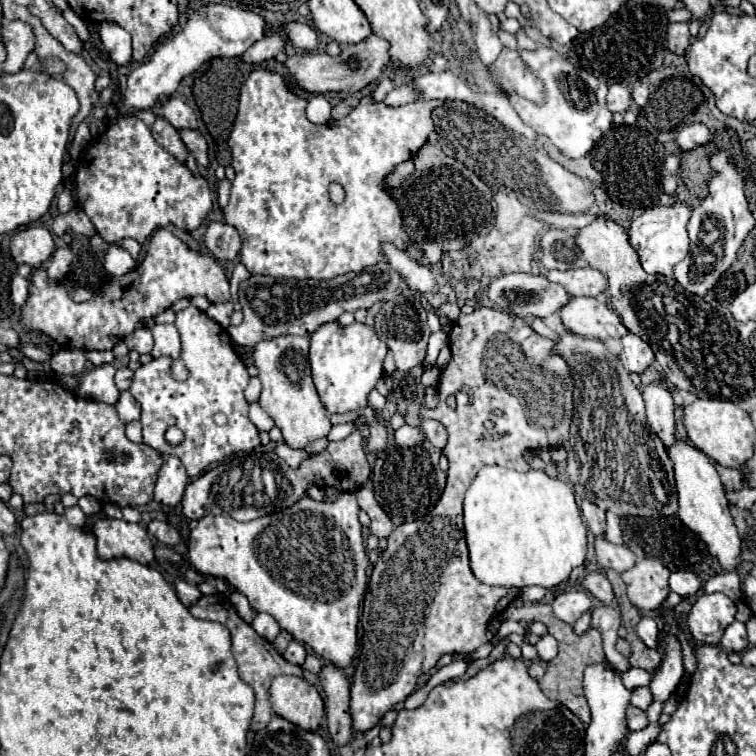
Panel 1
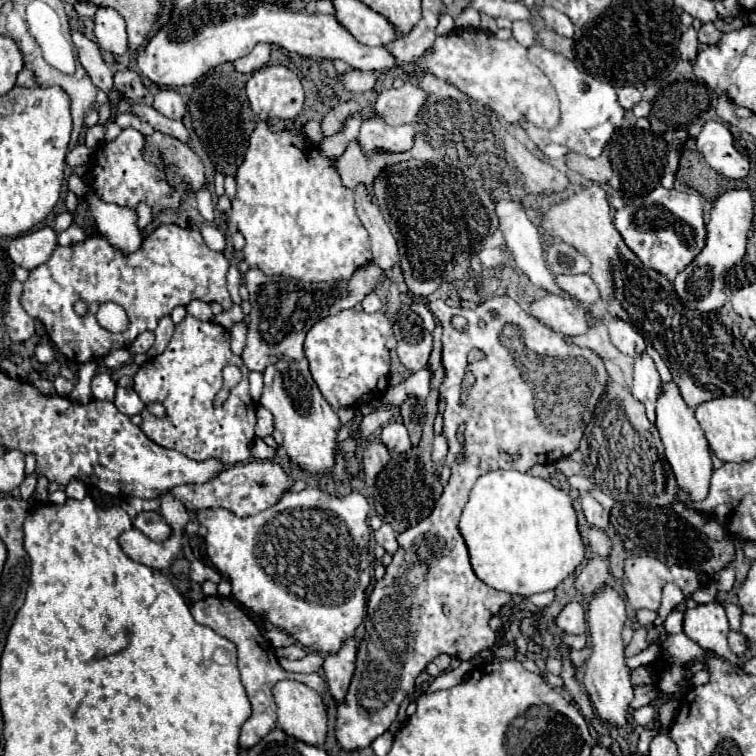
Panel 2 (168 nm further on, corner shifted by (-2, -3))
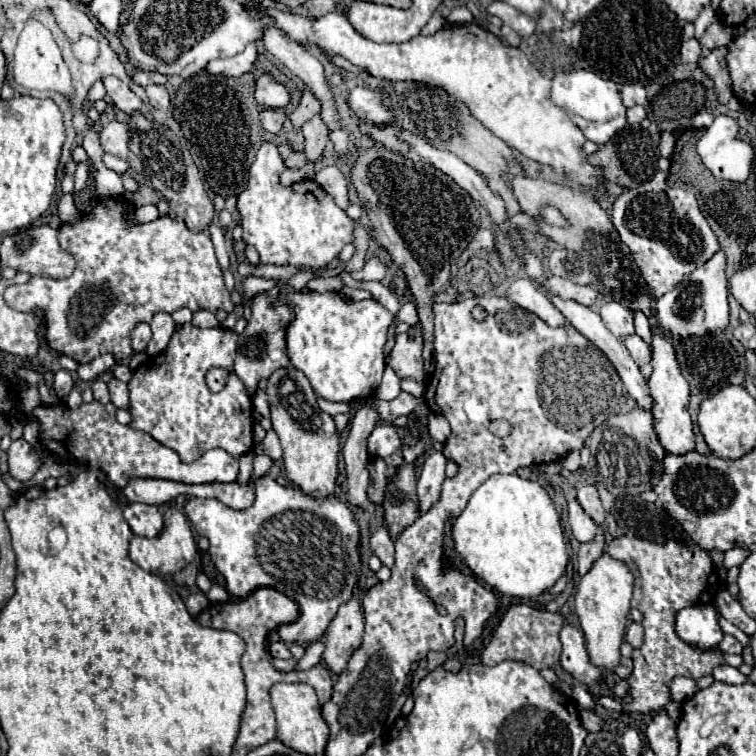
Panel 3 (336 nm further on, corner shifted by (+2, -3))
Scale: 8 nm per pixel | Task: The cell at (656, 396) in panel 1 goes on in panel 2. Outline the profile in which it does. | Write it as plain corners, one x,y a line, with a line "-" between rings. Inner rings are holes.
643,354
635,360
635,376
633,376
631,394
645,404
647,418
653,424
655,424
655,408
657,408
659,392
661,392
661,380
655,370
655,364
649,354

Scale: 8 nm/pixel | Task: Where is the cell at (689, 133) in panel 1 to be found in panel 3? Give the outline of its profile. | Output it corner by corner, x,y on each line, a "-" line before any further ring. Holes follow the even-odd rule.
717,116
697,142
697,152
715,178
745,182
751,174
753,148
739,140
737,132
733,116

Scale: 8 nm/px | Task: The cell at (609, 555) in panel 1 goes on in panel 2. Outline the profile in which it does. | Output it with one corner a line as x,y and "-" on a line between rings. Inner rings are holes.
591,528
591,530
589,530
589,548
591,548
591,552
593,552
595,556
599,556
599,558
609,558
613,544
609,542
609,536
607,536
603,530

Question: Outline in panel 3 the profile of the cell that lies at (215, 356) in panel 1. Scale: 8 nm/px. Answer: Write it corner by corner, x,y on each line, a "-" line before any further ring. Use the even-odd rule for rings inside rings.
183,324
183,328
171,336
167,350
143,362
135,370
133,378
129,380
129,412
131,412
129,426
151,434
159,444
175,450
181,462
193,462
211,448
229,450
229,454
233,454
235,458
251,452
255,444
253,442
253,402
243,382
233,374
235,350
237,350
237,334
233,330
225,330
225,328
201,330
191,324
-
213,366
219,366
231,372
225,388
219,392
219,398
213,398
213,394
205,384
205,374

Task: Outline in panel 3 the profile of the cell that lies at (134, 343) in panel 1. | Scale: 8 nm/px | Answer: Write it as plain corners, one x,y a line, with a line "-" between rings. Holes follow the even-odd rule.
137,324
135,330
131,332
131,346
133,346
133,350
135,352
145,352
149,340
151,340
149,324

